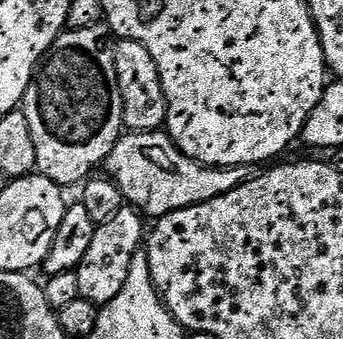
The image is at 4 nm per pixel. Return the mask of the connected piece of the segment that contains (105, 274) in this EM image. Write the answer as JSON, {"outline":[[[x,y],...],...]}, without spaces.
{"outline":[[[126,204],[121,210],[114,212],[110,220],[97,225],[94,240],[90,240],[86,256],[82,256],[74,271],[81,298],[102,308],[110,304],[110,300],[114,300],[118,292],[122,292],[122,287],[126,285],[126,276],[130,276],[130,264],[134,256],[141,253],[142,243],[146,238],[146,226],[144,230],[143,221],[145,222],[145,219],[140,211]]]}

